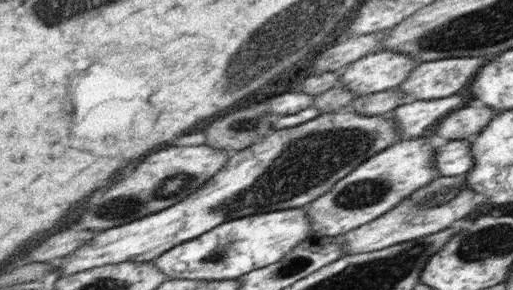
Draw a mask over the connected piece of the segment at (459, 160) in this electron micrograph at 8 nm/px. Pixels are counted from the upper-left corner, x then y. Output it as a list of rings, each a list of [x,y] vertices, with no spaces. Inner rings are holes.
[[[466,139],[452,140],[441,145],[433,152],[433,165],[437,169],[437,176],[451,178],[463,175],[473,166],[471,145]]]

